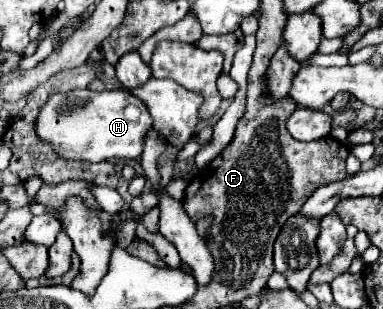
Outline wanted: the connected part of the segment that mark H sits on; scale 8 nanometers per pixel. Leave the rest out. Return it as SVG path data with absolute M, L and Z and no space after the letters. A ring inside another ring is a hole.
M70 90L52 94L46 104L40 108L36 116L36 134L42 142L50 144L52 150L60 158L68 160L84 160L84 162L104 162L114 158L126 158L134 160L142 154L144 134L152 128L152 116L148 114L148 108L140 104L138 98L134 98L130 92L124 90Z

